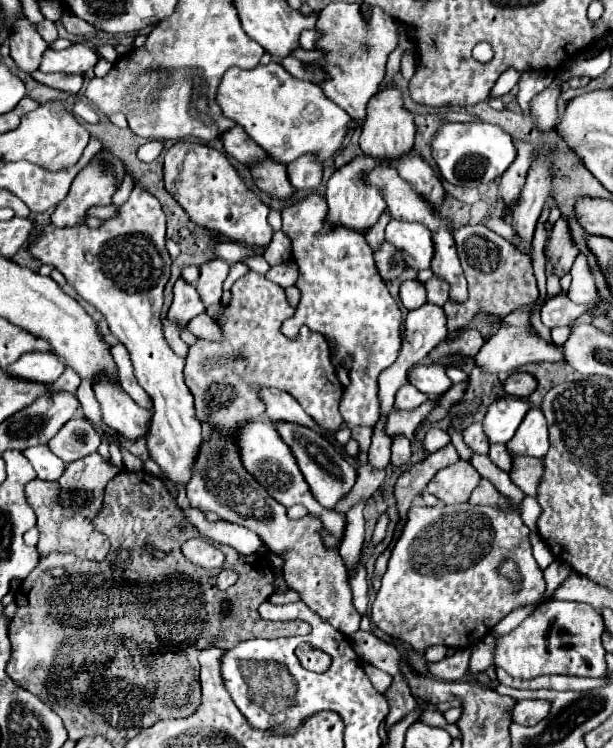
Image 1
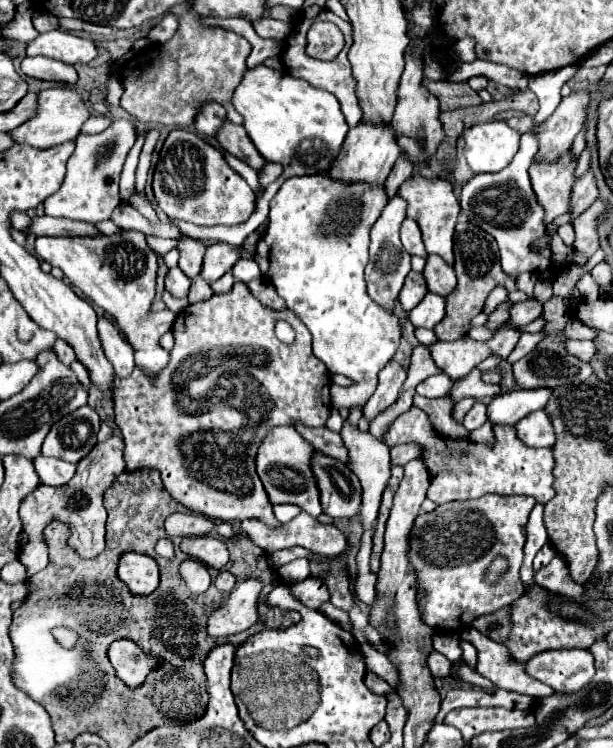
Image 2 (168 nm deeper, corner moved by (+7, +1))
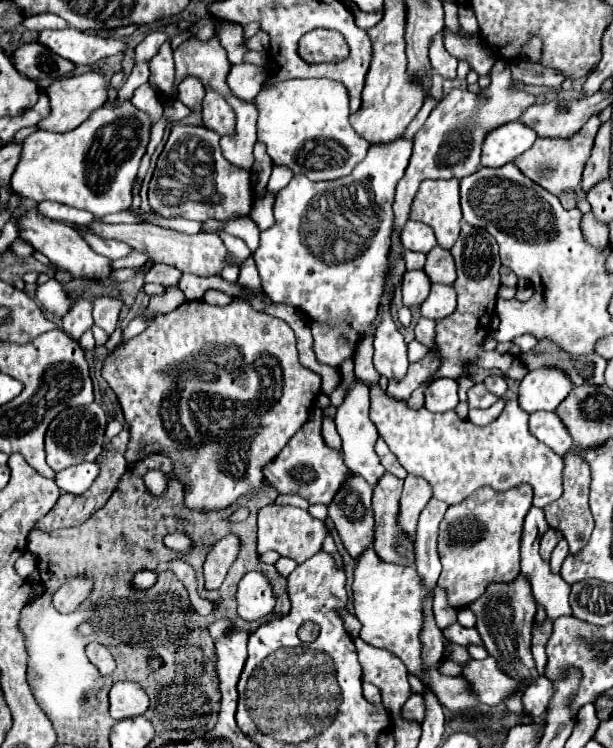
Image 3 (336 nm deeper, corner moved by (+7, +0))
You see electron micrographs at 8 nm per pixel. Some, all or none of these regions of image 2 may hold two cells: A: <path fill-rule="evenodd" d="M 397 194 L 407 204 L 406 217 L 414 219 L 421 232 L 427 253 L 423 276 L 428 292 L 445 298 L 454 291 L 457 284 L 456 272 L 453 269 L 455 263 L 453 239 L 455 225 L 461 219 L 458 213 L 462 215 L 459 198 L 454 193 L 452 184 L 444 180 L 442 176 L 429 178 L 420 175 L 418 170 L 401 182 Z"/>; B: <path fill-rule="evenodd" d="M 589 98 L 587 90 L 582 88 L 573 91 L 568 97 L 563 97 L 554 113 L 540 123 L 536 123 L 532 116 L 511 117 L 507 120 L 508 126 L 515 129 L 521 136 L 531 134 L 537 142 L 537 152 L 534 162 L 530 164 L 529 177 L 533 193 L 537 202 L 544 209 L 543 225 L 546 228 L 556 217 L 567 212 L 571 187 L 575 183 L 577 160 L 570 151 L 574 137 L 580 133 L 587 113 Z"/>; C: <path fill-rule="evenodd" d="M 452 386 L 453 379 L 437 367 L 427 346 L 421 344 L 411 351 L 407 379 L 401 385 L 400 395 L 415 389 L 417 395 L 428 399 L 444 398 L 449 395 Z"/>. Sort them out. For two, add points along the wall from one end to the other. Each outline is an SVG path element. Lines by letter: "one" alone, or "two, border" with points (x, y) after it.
A: two, border (427, 255), (435, 254), (440, 256), (452, 266)
B: two, border (569, 151), (554, 162), (534, 161)
C: two, border (440, 373), (425, 377), (415, 388)

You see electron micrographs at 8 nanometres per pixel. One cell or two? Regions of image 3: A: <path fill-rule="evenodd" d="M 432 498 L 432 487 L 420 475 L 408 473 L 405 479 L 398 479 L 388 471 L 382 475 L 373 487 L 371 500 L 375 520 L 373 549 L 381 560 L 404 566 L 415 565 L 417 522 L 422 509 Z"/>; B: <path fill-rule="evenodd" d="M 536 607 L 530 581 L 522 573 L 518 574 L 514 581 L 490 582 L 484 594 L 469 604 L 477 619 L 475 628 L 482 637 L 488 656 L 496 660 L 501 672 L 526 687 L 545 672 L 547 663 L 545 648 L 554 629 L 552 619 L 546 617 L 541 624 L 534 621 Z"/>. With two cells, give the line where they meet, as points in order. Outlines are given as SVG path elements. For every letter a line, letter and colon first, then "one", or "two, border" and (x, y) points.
A: two, border (403, 479), (399, 497), (398, 526), (413, 539)
B: two, border (534, 621), (530, 633), (530, 650), (535, 670), (539, 674)

